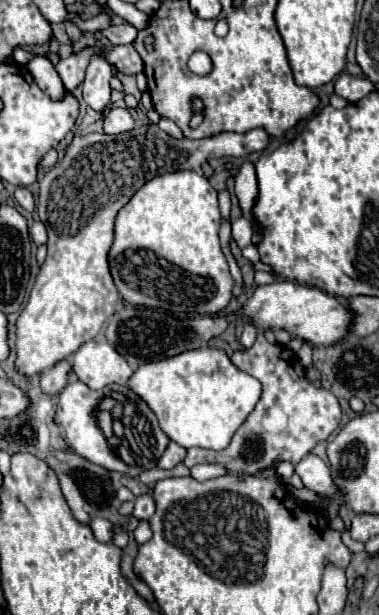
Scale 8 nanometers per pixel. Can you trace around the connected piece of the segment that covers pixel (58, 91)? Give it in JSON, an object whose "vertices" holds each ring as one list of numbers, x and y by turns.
{"vertices":[[34,55,28,63,26,63,26,69,32,73,34,81,38,83,38,87,52,95,54,99,58,99,60,95,64,95,64,85,60,83,60,77,54,69,54,65,50,63,50,59,46,55]]}

